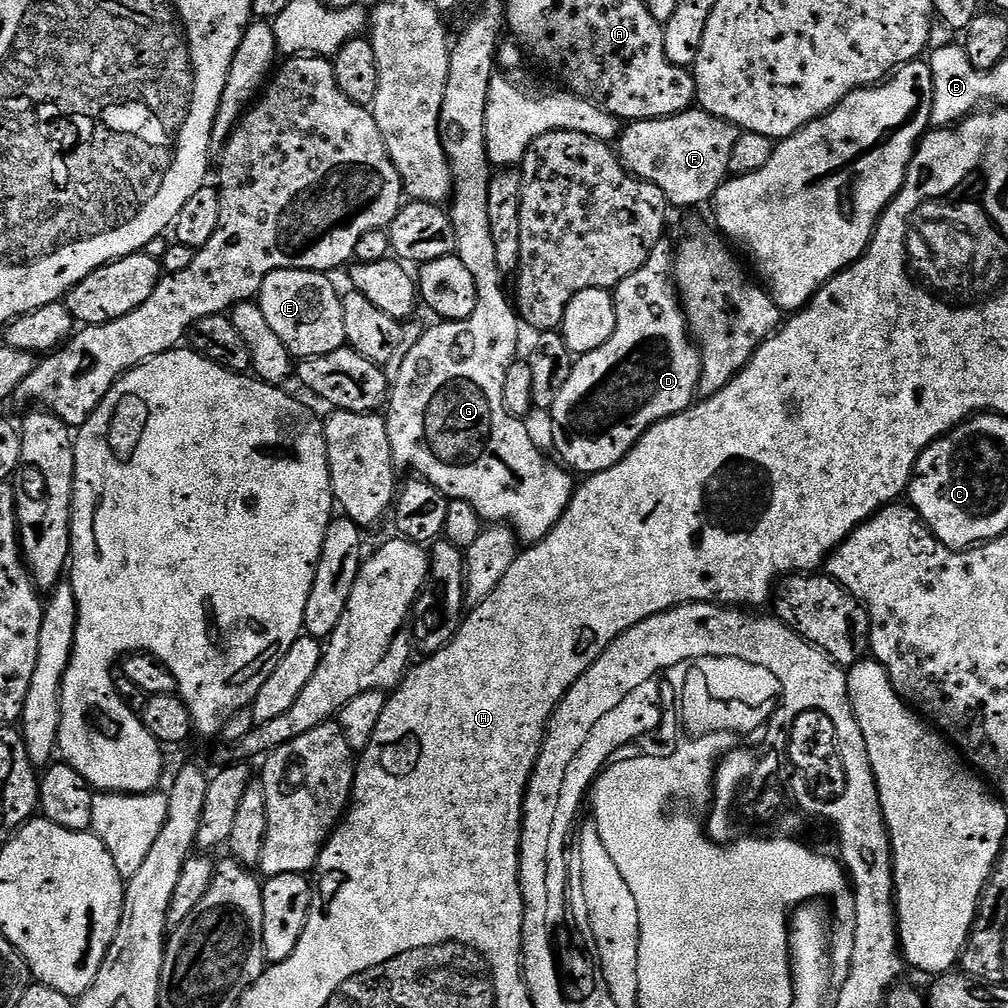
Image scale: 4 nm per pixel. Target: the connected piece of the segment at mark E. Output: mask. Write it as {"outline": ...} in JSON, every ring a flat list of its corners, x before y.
{"outline":[[274,270,260,287,258,303,270,330,282,338,294,358,325,356,345,347,346,326,342,322,342,296,323,272]]}

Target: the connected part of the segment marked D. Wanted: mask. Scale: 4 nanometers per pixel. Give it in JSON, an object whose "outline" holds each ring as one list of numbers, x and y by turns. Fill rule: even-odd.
{"outline":[[661,242,650,258,630,278,623,280,614,290,616,325,610,342,587,352,572,365,570,378,558,394,558,402,550,409,552,416,552,444,559,459,573,473,591,474,610,470,636,443,648,428,691,408,700,387,700,349,696,347,688,330,688,319,680,306,680,297,672,279,673,245]]}

